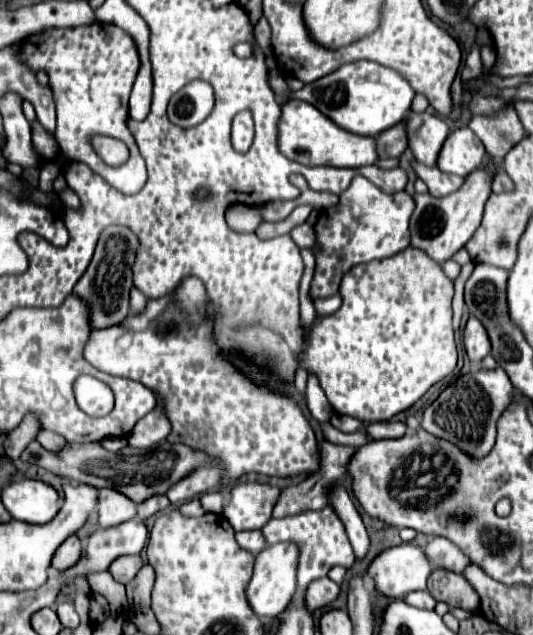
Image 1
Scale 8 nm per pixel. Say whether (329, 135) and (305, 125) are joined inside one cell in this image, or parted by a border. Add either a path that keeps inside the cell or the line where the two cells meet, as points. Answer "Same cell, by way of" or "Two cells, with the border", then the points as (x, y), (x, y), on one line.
Same cell, by way of (329, 130)

